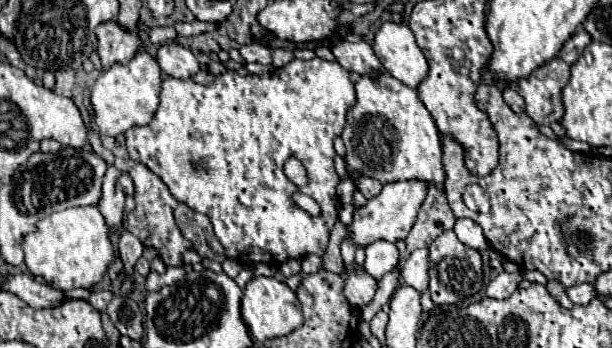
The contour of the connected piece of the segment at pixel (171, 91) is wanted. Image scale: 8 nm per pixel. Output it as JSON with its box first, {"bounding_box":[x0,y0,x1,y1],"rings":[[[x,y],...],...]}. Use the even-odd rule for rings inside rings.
{"bounding_box":[125,58,355,264],"rings":[[[295,58],[293,62],[289,62],[287,66],[275,70],[271,76],[267,78],[261,78],[261,76],[253,76],[253,74],[247,74],[247,76],[239,76],[237,72],[233,70],[227,70],[223,74],[217,76],[217,80],[211,84],[211,86],[201,86],[193,80],[177,80],[177,78],[165,78],[163,80],[163,86],[161,86],[161,104],[159,104],[159,110],[155,112],[153,120],[149,126],[135,126],[135,128],[129,128],[125,132],[125,138],[127,138],[127,150],[129,154],[135,154],[135,160],[145,164],[147,168],[151,168],[169,188],[169,192],[183,204],[187,204],[189,208],[201,212],[201,214],[207,214],[213,222],[213,228],[215,228],[215,236],[219,238],[219,242],[223,244],[225,252],[229,258],[233,260],[241,260],[241,262],[251,262],[251,264],[257,264],[257,262],[285,262],[289,258],[293,260],[301,260],[305,254],[317,254],[317,256],[323,256],[325,254],[325,248],[327,248],[327,242],[329,242],[329,232],[337,220],[337,196],[335,196],[335,186],[339,184],[339,176],[335,172],[335,166],[333,166],[333,158],[335,158],[335,148],[333,148],[333,138],[339,136],[343,132],[343,126],[345,126],[345,114],[347,110],[355,104],[355,88],[353,88],[353,82],[349,80],[349,72],[343,70],[337,62],[327,62],[327,60],[321,60],[321,58],[313,58],[313,60],[299,60]],[[289,156],[295,156],[297,160],[301,160],[301,164],[307,168],[307,174],[309,174],[309,184],[307,186],[295,186],[291,184],[291,180],[283,174],[283,164]],[[295,192],[301,192],[301,194],[307,194],[311,196],[313,200],[317,200],[317,204],[321,206],[321,212],[319,216],[311,216],[309,212],[301,210],[295,202],[293,202],[293,194]]]}

